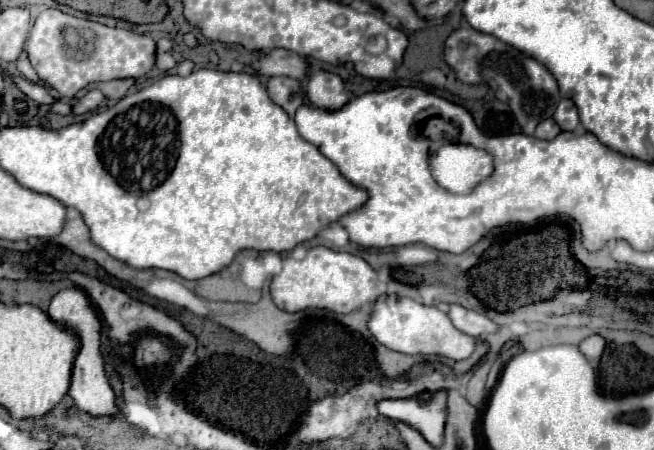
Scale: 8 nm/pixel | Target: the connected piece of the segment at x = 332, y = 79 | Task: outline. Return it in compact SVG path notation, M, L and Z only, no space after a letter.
M320 69L310 75L308 99L318 109L338 111L350 101L350 95L344 89L344 83L336 73Z

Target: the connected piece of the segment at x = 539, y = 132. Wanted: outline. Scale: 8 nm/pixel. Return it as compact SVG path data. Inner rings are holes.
M544 119L544 121L538 123L534 135L536 135L538 139L554 139L560 131L562 131L562 129L558 127L558 123L556 123L554 119Z

